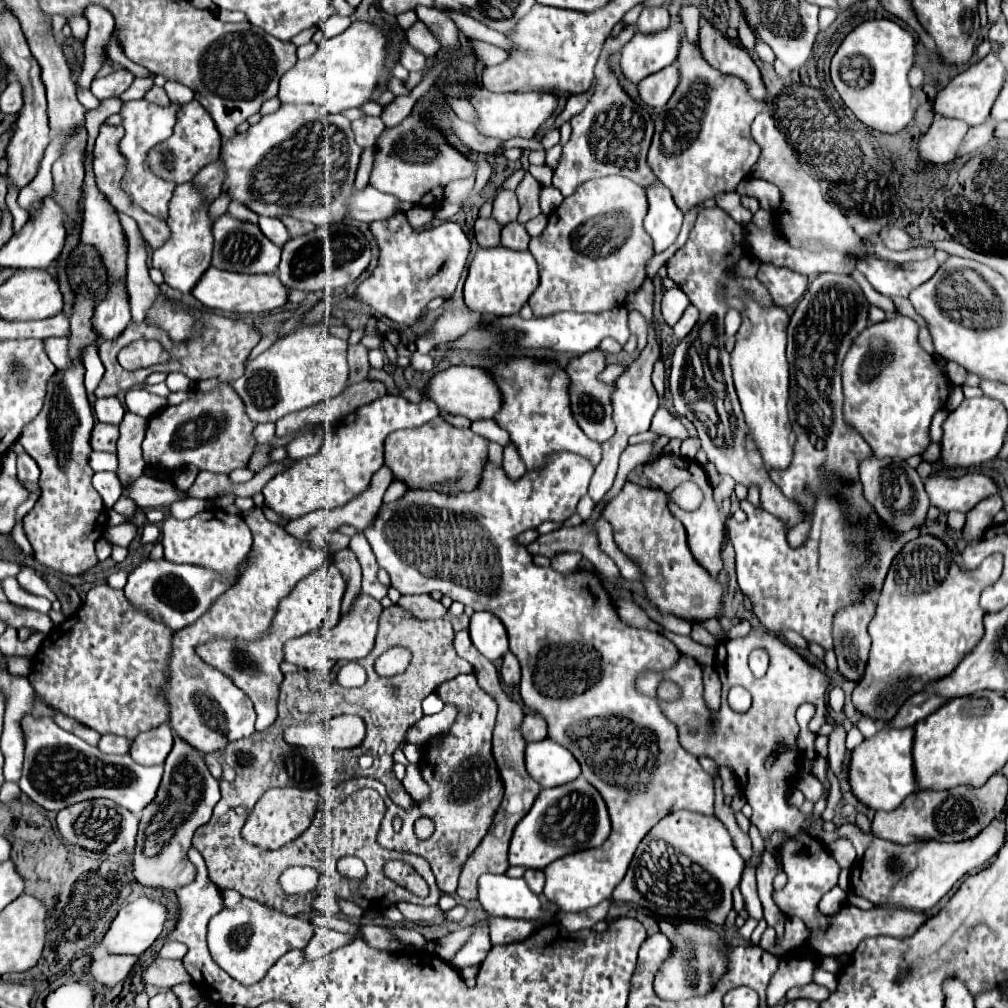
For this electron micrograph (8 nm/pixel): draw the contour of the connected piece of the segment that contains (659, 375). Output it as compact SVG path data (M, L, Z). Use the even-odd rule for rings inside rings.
M663 360L655 362L651 378L653 378L653 386L655 386L659 398L663 398L663 394L665 394L665 362Z

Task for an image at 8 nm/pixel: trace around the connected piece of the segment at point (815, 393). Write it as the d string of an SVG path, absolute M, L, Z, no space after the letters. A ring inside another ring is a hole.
M819 274L803 294L789 322L789 422L797 434L793 462L785 470L773 470L771 480L787 498L801 502L807 513L815 503L815 492L826 484L825 474L833 474L844 482L859 478L861 460L873 456L869 444L843 420L841 364L861 330L867 328L867 300L859 284L851 276Z

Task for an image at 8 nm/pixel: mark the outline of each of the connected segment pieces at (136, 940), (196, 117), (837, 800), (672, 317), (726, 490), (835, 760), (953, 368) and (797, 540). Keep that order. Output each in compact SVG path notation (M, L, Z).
M145 896L137 898L133 902L127 902L125 906L121 906L121 910L117 912L115 920L111 922L109 930L105 932L105 936L103 936L103 940L99 944L105 946L109 954L133 954L133 956L139 956L159 938L159 934L163 930L163 924L165 924L165 918L167 918L167 908L161 902L145 898Z
M193 100L179 110L173 136L167 138L165 142L159 142L149 152L149 158L145 160L145 164L149 166L149 170L153 170L153 174L161 178L171 180L175 184L185 184L185 182L191 182L203 166L207 166L209 162L215 162L219 158L219 150L221 150L221 134L213 118L197 100Z
M828 764L828 771L827 771L827 778L830 783L830 792L827 799L826 808L822 814L821 819L824 821L832 821L833 817L835 816L837 808L840 806L842 802L842 793L840 790L840 785L830 769Z
M679 288L665 290L663 302L661 302L661 314L669 326L677 324L677 320L681 318L681 314L685 312L687 306L689 306L689 298L685 296L683 290L679 290Z
M720 474L720 478L720 484L714 489L714 498L719 510L721 510L723 500L731 495L735 487L735 481L730 476Z
M833 718L833 730L829 734L829 764L835 774L841 772L845 760L845 726L839 718Z
M948 361L948 378L954 385L963 386L967 378L967 372L955 362Z
M805 520L805 522L797 524L795 528L791 528L791 530L789 530L789 534L787 534L787 540L789 540L789 544L791 544L791 546L799 546L801 542L805 542L805 534L809 534L809 530L809 520Z

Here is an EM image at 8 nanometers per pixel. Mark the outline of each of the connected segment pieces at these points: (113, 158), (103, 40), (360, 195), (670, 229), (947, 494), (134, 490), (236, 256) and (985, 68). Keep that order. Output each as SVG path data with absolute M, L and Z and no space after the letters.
M105 123L100 126L93 150L93 170L99 190L103 190L103 194L113 202L113 206L117 206L119 212L131 216L139 224L139 228L143 228L149 220L149 214L145 214L145 210L139 210L139 206L129 200L129 194L121 190L121 178L125 176L125 158L121 158L119 154L119 142L124 133L122 126Z
M89 6L85 18L89 20L89 36L85 40L85 62L83 72L79 76L79 84L83 88L89 88L99 68L107 62L107 46L115 28L115 20L111 12L101 6Z
M367 186L365 190L353 192L349 216L361 222L373 222L373 220L391 218L393 214L397 214L397 210L401 210L401 200L397 196Z
M653 182L651 186L645 186L645 194L649 200L649 214L645 216L645 230L655 242L655 252L663 252L667 246L671 246L679 234L683 214L675 206L671 192L663 182Z
M967 472L961 478L931 476L925 480L925 490L931 504L941 508L943 512L969 512L973 506L977 506L977 502L981 502L981 498L999 494L999 486L995 484L995 480L977 472Z
M139 476L129 488L123 490L137 506L141 508L157 508L157 506L169 506L177 500L189 498L187 492L181 492L173 486L171 480L151 478L151 476Z
M227 214L217 218L213 222L213 258L211 266L219 270L229 270L229 272L239 272L239 274L273 274L277 272L279 258L281 258L281 248L269 242L257 224L241 222L235 220Z
M987 54L983 60L979 60L977 64L971 64L965 72L961 72L959 76L955 76L935 98L933 102L933 112L943 116L943 118L955 118L955 120L963 120L969 126L979 126L981 122L985 122L989 118L991 106L997 98L997 94L1001 92L1003 80L1005 80L1005 66L1001 64L1001 60L995 54Z

